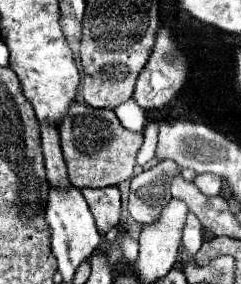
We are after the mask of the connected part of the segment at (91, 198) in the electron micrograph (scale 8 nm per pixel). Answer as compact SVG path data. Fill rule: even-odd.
M118 187L82 189L82 195L94 215L100 235L106 235L120 221L120 191Z

